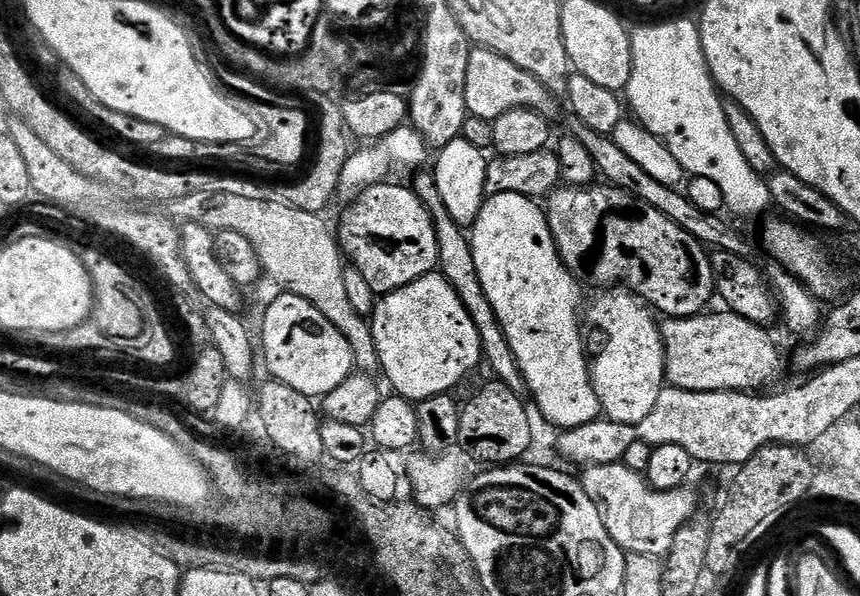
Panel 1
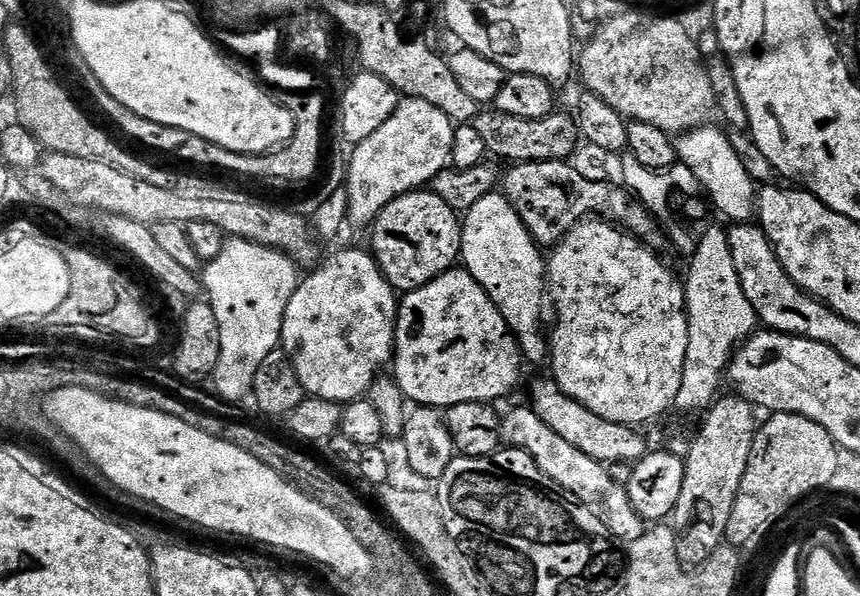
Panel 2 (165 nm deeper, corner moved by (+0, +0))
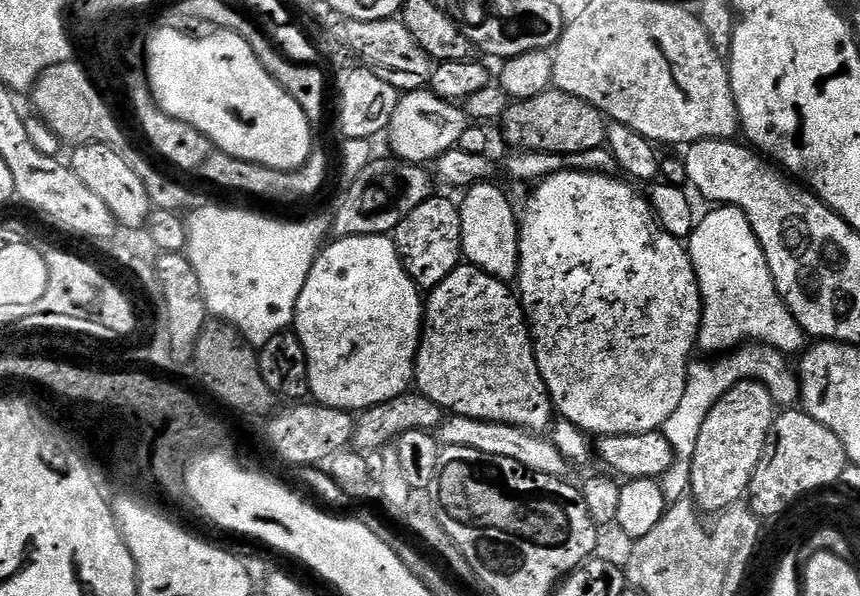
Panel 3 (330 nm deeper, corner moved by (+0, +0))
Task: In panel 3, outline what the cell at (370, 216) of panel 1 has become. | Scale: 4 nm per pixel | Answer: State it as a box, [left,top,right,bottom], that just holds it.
[394,194,462,290]

